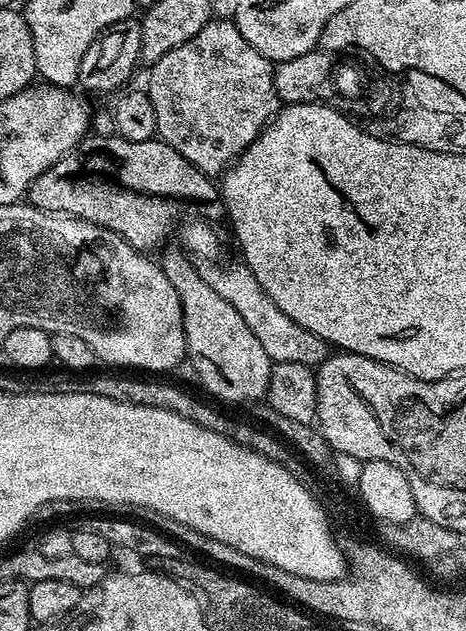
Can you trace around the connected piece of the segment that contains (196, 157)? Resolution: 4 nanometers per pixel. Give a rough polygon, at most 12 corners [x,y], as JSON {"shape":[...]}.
{"shape":[[230,18],[150,64],[158,138],[222,176],[281,110]]}

